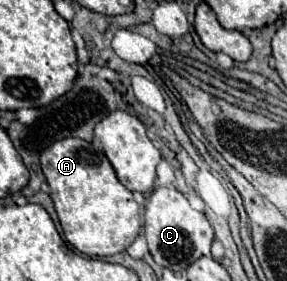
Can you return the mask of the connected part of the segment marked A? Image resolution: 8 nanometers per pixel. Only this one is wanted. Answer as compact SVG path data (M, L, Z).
M66 137L41 152L40 165L46 183L50 185L50 197L54 201L64 237L76 251L88 257L108 257L132 245L132 241L140 233L140 205L132 199L132 193L118 181L104 151L100 151L94 143L88 143L84 139Z

